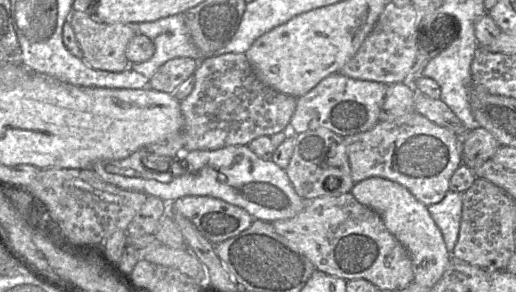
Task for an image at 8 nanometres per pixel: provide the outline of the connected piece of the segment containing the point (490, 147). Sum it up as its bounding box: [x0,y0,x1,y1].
[462,128,500,168]

